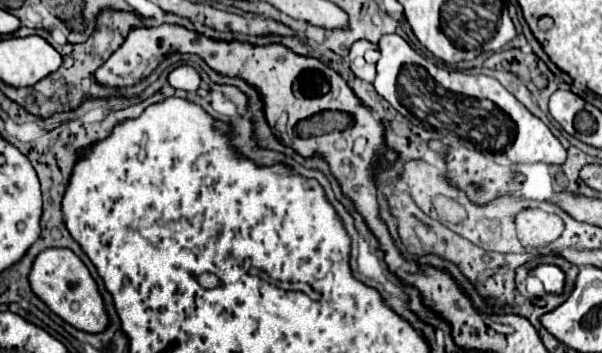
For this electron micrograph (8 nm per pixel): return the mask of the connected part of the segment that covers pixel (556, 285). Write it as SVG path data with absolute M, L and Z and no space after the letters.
M539 264L533 270L529 270L529 274L535 276L535 278L539 278L543 282L547 294L557 296L557 294L563 292L565 272L559 266L555 266L555 264Z

